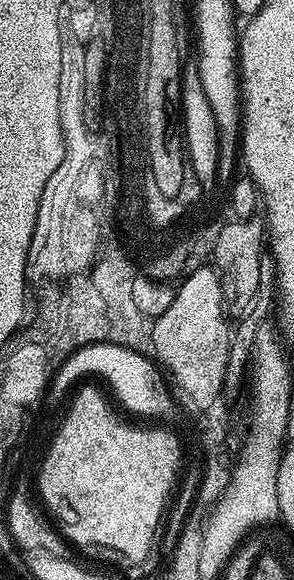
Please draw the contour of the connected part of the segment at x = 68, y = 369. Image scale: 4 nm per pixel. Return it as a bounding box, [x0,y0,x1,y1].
[48,342,170,412]

